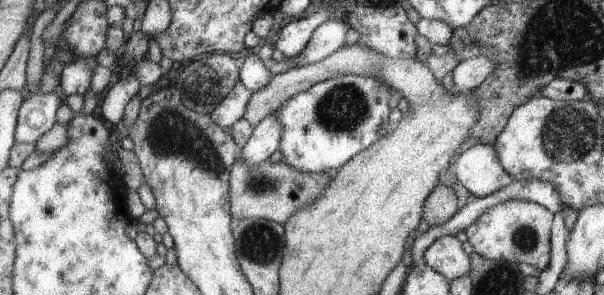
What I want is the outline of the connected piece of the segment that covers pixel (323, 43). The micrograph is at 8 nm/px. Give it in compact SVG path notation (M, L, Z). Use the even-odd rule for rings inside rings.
M330 18L315 28L310 42L298 55L288 57L286 61L289 60L296 67L300 67L330 56L335 50L345 45L347 32L350 28L346 22Z

